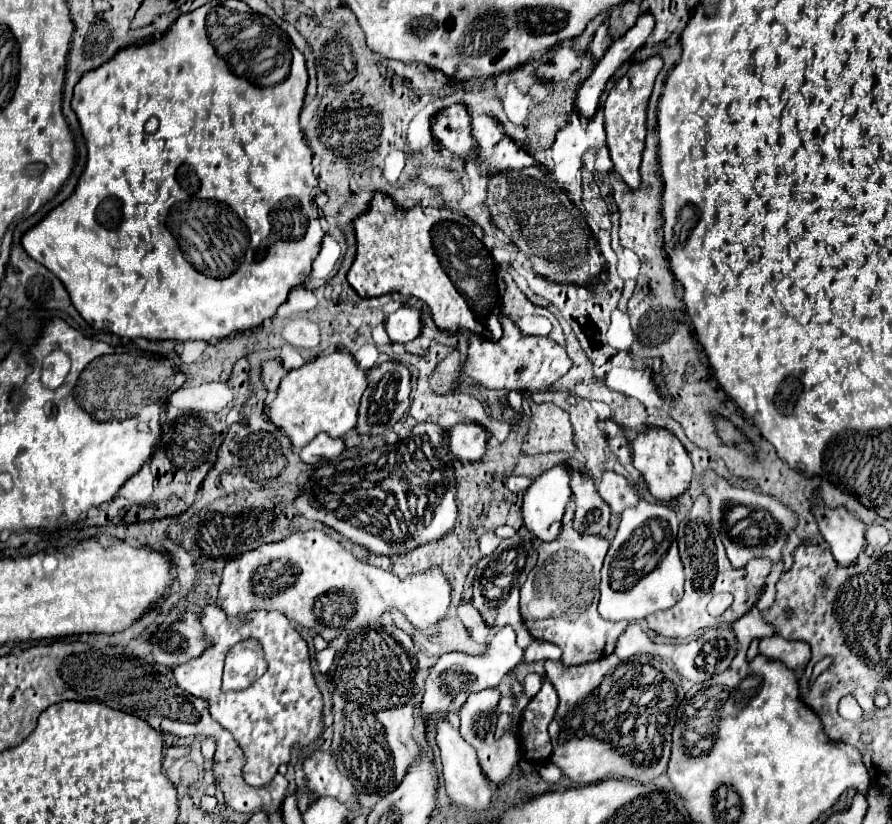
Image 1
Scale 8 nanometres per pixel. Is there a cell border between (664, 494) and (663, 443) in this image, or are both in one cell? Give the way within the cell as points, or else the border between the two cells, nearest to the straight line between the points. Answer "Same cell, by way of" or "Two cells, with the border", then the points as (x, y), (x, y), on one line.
Same cell, by way of (661, 469)

